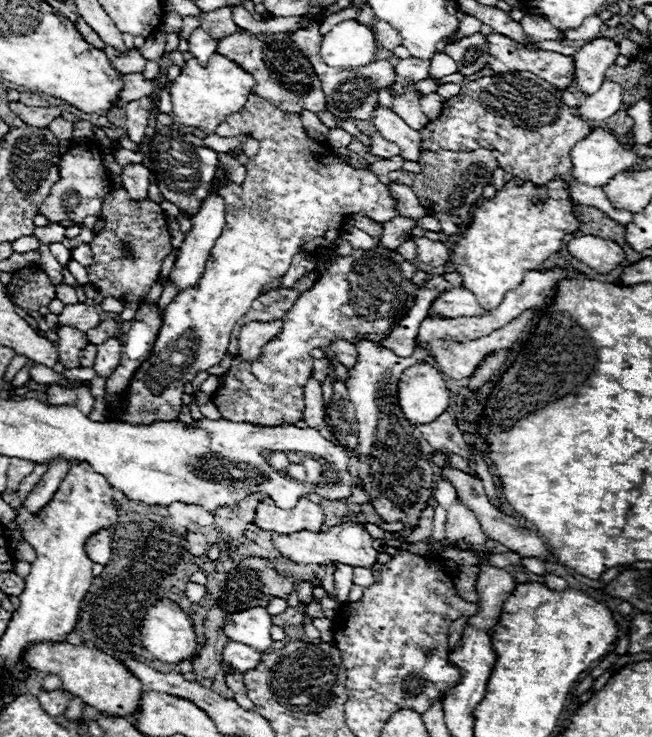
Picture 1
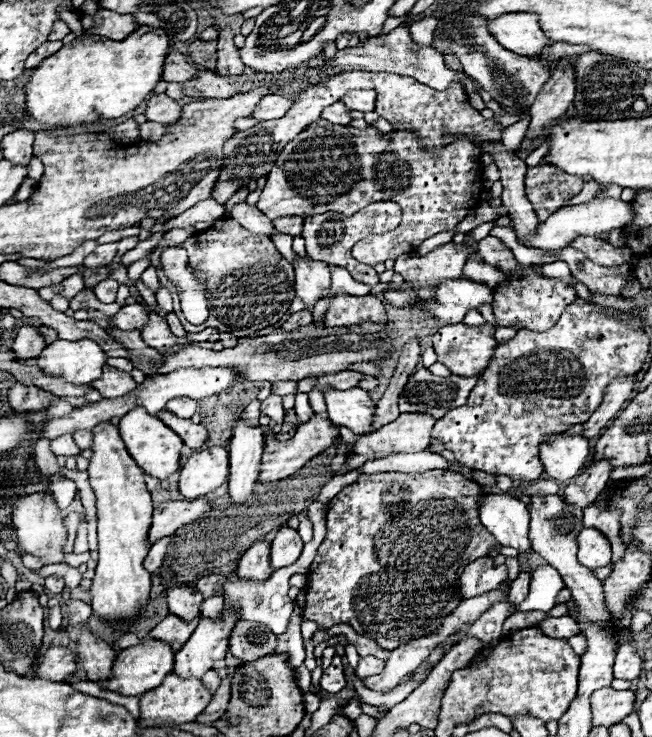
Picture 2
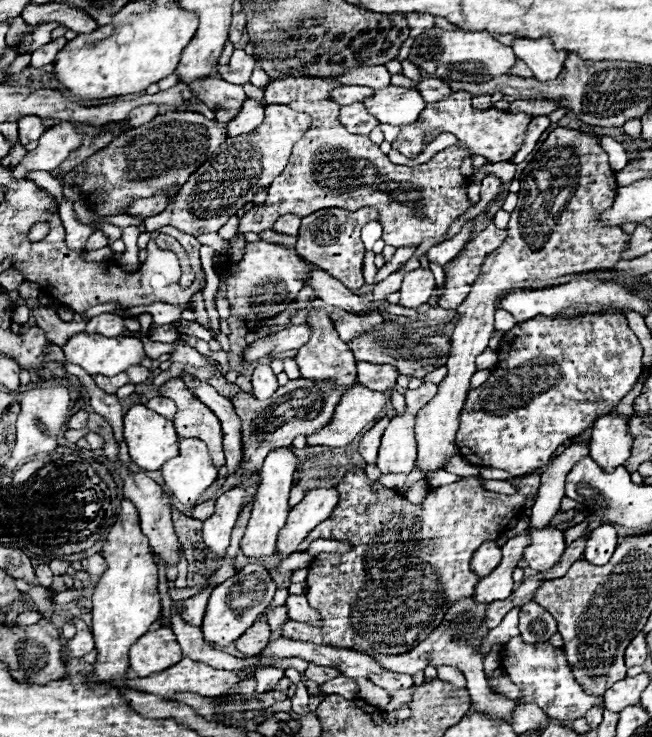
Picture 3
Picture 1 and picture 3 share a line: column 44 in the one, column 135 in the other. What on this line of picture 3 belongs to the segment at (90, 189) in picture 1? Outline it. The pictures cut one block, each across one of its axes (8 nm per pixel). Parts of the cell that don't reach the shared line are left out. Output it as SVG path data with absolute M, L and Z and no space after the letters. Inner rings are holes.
M176 188L176 192L172 192L172 196L164 196L162 192L158 192L156 196L150 196L150 198L144 198L144 200L134 200L130 206L128 206L128 216L136 216L136 218L142 218L142 220L146 220L146 218L150 218L150 216L156 216L156 214L160 214L160 212L164 212L164 208L166 208L166 204L170 204L170 200L174 198L174 196L178 196L178 188Z

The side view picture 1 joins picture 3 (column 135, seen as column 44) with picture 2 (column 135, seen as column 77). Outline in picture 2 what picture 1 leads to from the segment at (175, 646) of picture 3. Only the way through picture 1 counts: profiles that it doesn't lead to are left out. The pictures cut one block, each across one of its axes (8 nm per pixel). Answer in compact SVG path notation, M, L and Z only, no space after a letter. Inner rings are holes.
M142 640L140 644L118 652L114 666L112 666L112 680L102 684L102 688L124 694L124 696L140 696L140 692L148 692L162 684L164 676L172 674L174 670L174 652L162 640Z

